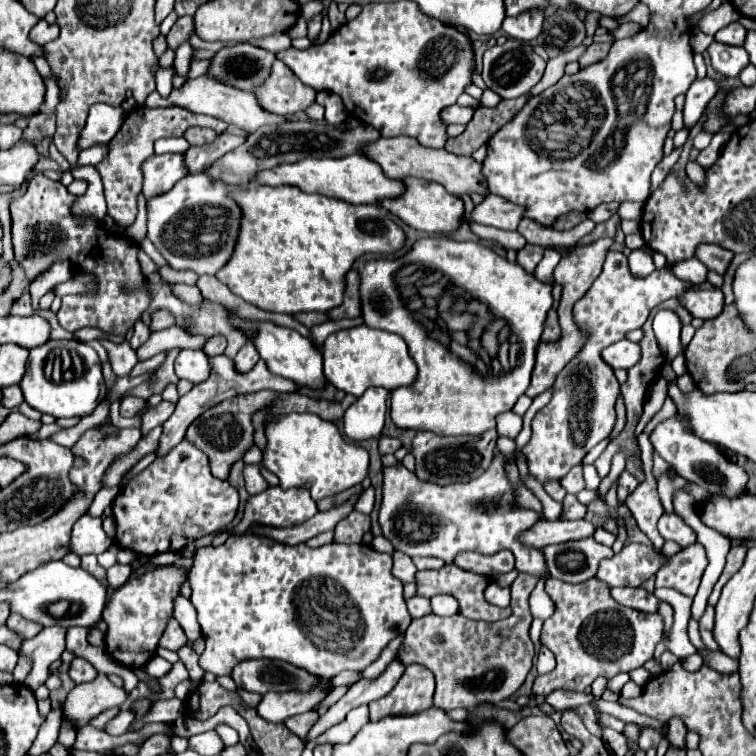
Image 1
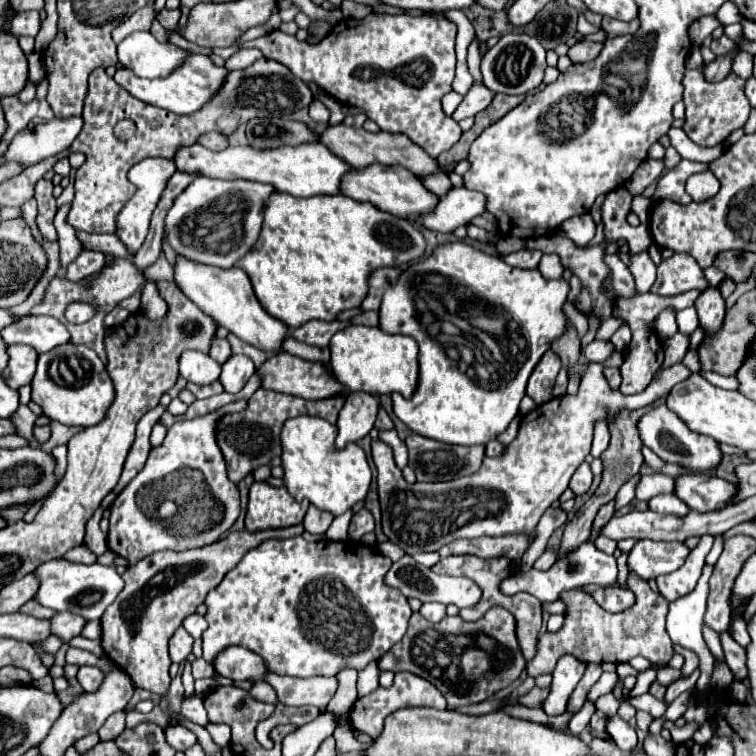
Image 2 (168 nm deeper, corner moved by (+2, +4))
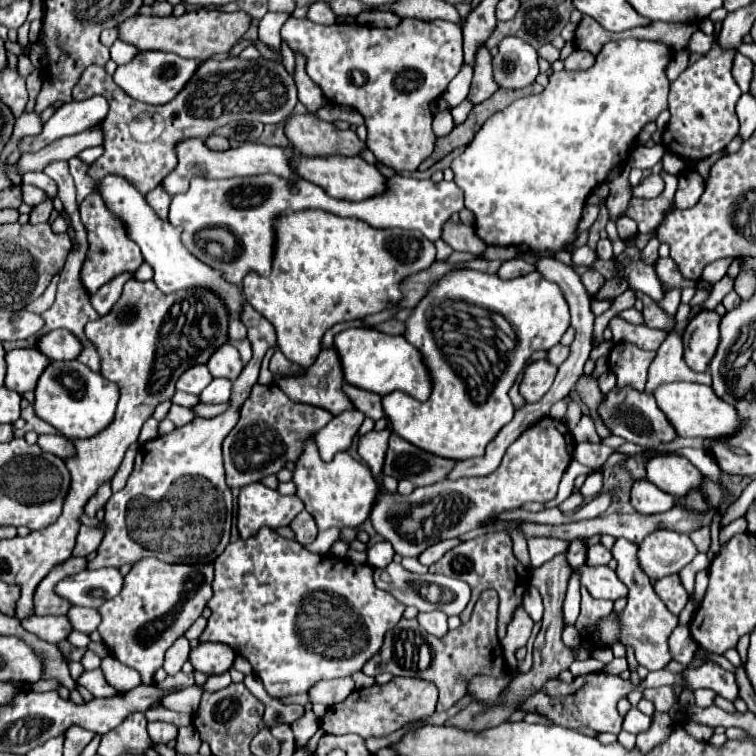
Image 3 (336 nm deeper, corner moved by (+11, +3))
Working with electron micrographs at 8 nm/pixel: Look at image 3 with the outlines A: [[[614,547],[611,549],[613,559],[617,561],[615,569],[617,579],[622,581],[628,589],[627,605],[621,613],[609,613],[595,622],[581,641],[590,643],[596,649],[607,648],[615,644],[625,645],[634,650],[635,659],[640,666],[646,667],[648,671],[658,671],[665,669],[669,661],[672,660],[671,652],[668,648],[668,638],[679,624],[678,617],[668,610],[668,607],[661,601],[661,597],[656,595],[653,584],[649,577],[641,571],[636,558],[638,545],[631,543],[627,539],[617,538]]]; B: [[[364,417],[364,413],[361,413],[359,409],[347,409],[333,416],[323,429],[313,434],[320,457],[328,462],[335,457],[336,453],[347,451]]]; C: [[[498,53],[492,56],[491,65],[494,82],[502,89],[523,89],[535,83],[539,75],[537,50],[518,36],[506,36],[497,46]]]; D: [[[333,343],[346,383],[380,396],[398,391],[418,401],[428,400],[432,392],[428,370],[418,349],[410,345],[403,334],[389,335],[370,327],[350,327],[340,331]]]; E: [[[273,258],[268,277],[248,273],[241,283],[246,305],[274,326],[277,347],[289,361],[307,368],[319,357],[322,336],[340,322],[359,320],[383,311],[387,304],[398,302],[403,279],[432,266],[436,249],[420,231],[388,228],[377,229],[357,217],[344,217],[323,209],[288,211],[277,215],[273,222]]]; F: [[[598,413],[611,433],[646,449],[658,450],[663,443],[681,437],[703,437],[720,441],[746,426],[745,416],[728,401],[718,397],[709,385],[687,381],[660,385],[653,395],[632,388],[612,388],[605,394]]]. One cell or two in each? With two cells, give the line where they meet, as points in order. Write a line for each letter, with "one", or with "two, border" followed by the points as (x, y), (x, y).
A: one
B: one
C: one
D: one
E: one
F: two, border (653, 395), (657, 406), (679, 434)

